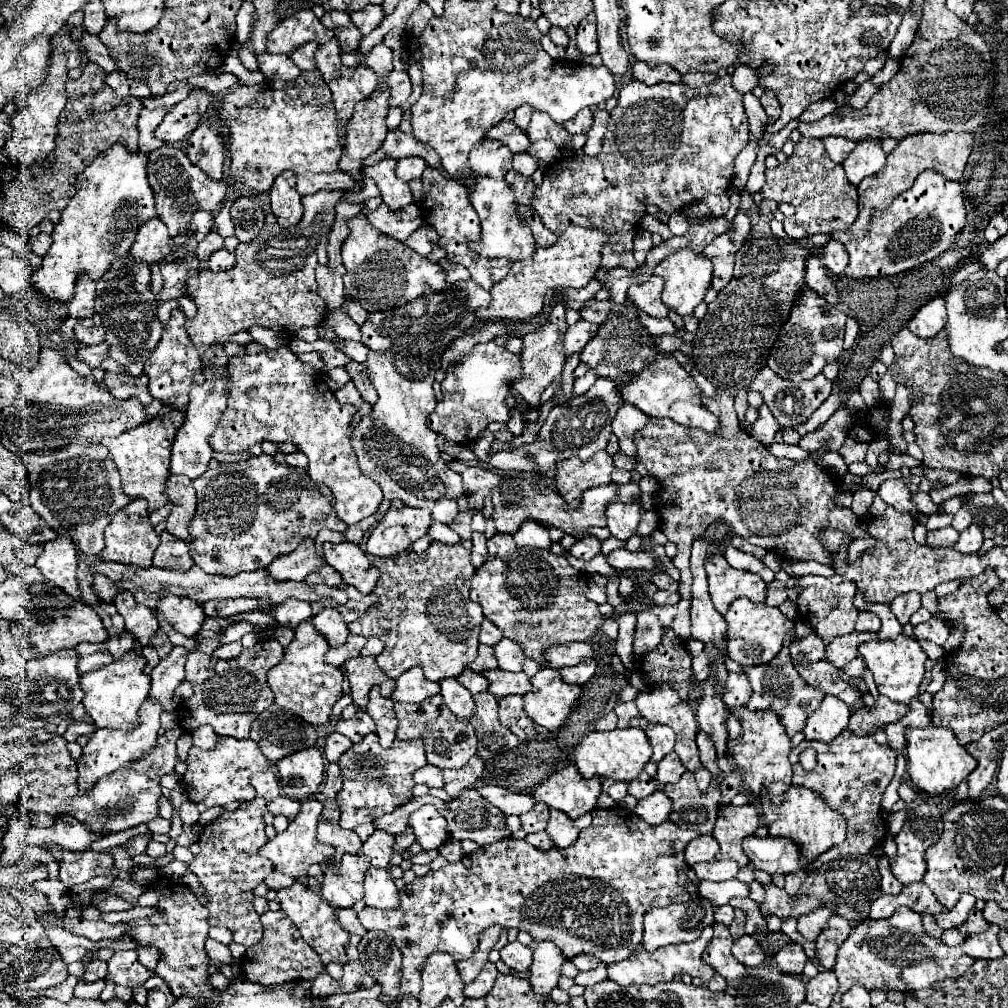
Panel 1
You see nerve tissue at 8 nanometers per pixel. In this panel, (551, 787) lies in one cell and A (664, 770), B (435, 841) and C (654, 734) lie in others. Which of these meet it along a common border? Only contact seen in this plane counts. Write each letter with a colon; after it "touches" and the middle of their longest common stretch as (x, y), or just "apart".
A: apart
B: apart
C: apart

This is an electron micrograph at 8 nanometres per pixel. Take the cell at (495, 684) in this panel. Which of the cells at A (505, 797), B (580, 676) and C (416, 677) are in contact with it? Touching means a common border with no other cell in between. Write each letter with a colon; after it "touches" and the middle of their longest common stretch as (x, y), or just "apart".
A: apart
B: apart
C: apart

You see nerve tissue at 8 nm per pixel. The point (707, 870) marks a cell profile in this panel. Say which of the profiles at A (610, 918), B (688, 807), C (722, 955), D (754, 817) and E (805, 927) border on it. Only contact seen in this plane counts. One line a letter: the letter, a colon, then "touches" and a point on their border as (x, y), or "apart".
A: touches (696, 874)
B: apart
C: apart
D: touches (730, 859)
E: apart

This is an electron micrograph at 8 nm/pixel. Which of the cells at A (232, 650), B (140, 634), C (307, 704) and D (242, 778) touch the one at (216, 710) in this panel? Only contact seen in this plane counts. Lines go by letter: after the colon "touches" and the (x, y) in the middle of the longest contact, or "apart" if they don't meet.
A: touches (226, 658)
B: apart
C: touches (267, 673)
D: touches (234, 737)

